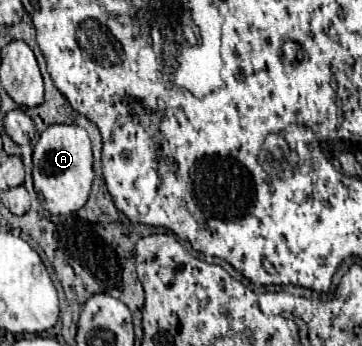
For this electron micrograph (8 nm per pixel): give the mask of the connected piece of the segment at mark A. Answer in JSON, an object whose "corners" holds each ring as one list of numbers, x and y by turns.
{"corners":[[51,124,33,150,33,182,51,214,71,214,85,206,93,182,91,140,81,126]]}

